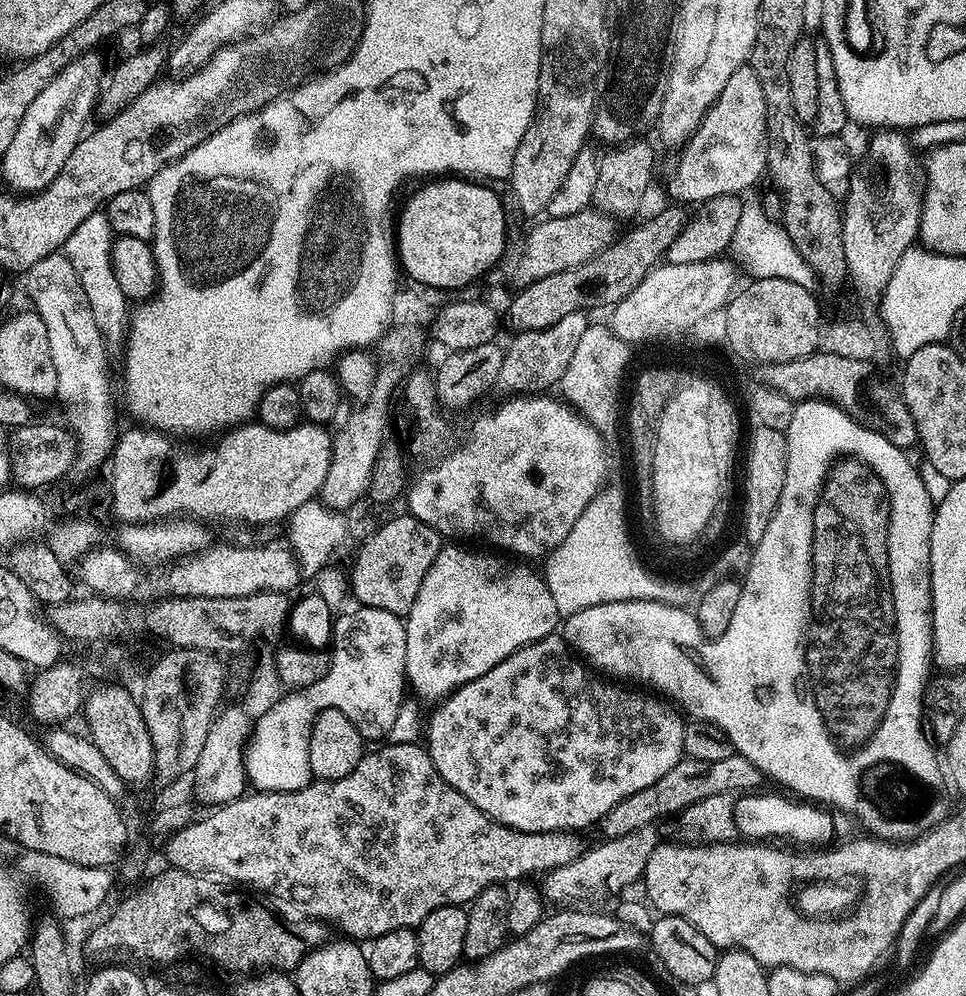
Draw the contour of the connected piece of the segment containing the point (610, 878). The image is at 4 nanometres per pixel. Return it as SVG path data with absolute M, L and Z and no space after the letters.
M648 825L642 830L621 838L604 840L592 850L583 851L578 859L566 866L558 866L553 872L543 873L538 884L545 901L553 900L556 906L564 906L567 900L581 900L581 905L598 906L608 896L619 895L620 890L636 883L643 877L648 858L658 845L657 829Z

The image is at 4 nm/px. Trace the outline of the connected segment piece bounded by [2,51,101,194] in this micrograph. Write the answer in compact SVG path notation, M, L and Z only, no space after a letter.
M95 51L79 56L66 70L62 70L30 102L30 110L22 117L22 126L18 126L18 134L14 134L14 142L10 142L10 150L2 153L4 160L4 180L16 194L37 194L44 191L58 178L66 158L78 146L89 127L88 115L98 104L98 81L100 76L100 60Z

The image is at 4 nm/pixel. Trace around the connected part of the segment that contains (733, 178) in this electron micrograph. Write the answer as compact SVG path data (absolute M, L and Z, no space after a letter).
M751 66L734 70L700 127L693 130L687 143L679 149L676 169L668 180L668 192L676 199L673 201L684 206L699 206L719 196L744 194L765 175L767 141L766 96L762 82Z

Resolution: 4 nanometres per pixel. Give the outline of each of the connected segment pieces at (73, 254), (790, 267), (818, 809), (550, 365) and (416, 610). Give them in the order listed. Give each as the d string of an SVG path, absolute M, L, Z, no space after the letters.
M103 211L90 214L74 234L70 234L68 241L64 243L62 249L64 255L70 258L70 266L74 266L74 271L78 273L78 282L82 282L82 290L86 290L86 302L90 302L90 310L94 313L94 322L98 322L101 330L107 329L108 324L120 324L124 320L130 308L130 302L122 294L122 286L118 284L118 278L112 268L112 245L114 243L114 233L111 225L108 224L107 215Z
M745 206L742 218L738 221L738 230L734 230L731 255L741 267L745 266L749 277L757 280L786 278L786 282L794 282L797 286L809 290L815 289L815 284L818 284L816 271L808 265L806 258L802 258L802 254L798 254L798 250L794 250L794 242L790 242L783 223L773 220L762 209Z
M755 792L755 793L745 793L742 795L739 795L736 798L735 806L734 806L734 822L736 824L736 828L738 830L739 835L746 840L751 840L754 842L760 842L763 840L772 840L768 838L790 838L794 842L798 842L800 844L816 844L812 846L818 846L821 844L818 844L820 842L828 842L831 840L832 836L835 837L836 831L835 831L835 817L833 816L833 813L831 811L828 811L825 807L810 803L810 802L801 802L795 799L792 799L791 797L788 797L787 795L784 796L778 796L776 794L762 794L763 792Z
M585 311L566 314L561 321L544 331L528 331L517 333L509 345L505 347L502 369L499 371L497 383L512 392L522 394L538 394L555 387L568 367L572 355L582 338L582 334L590 325Z
M441 547L434 558L434 566L426 570L426 578L422 578L422 586L418 586L418 598L414 598L414 606L408 611L404 626L407 683L411 691L413 688L418 695L429 696L432 702L439 701L449 692L455 692L474 678L482 678L486 670L498 666L498 662L510 658L510 654L525 648L527 644L553 635L562 620L558 606L554 606L554 598L539 571L531 572L523 568L528 566L520 562L512 565L511 559L496 554L484 557L476 552L467 552L464 548L467 547Z

